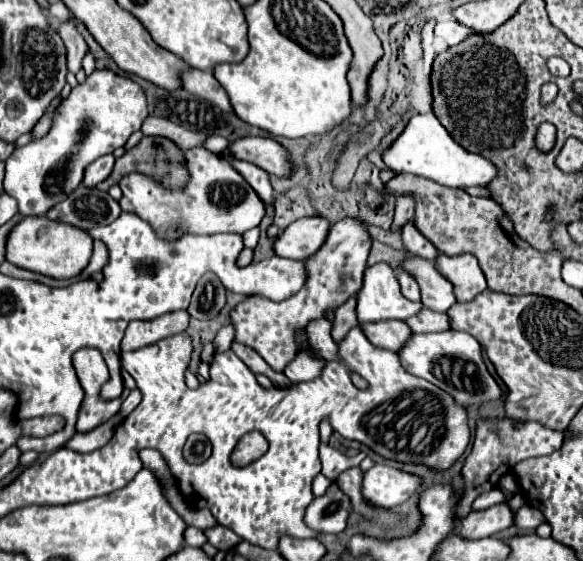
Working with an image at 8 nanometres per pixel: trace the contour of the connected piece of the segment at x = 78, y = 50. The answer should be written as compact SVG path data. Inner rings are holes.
M72 23L62 25L58 29L58 33L60 33L60 37L68 49L68 71L72 71L76 75L82 69L82 59L88 53L88 45Z

